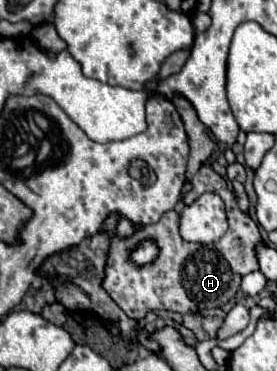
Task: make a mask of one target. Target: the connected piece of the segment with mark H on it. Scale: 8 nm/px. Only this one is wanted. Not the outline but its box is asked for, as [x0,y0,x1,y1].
[101,166,261,320]

